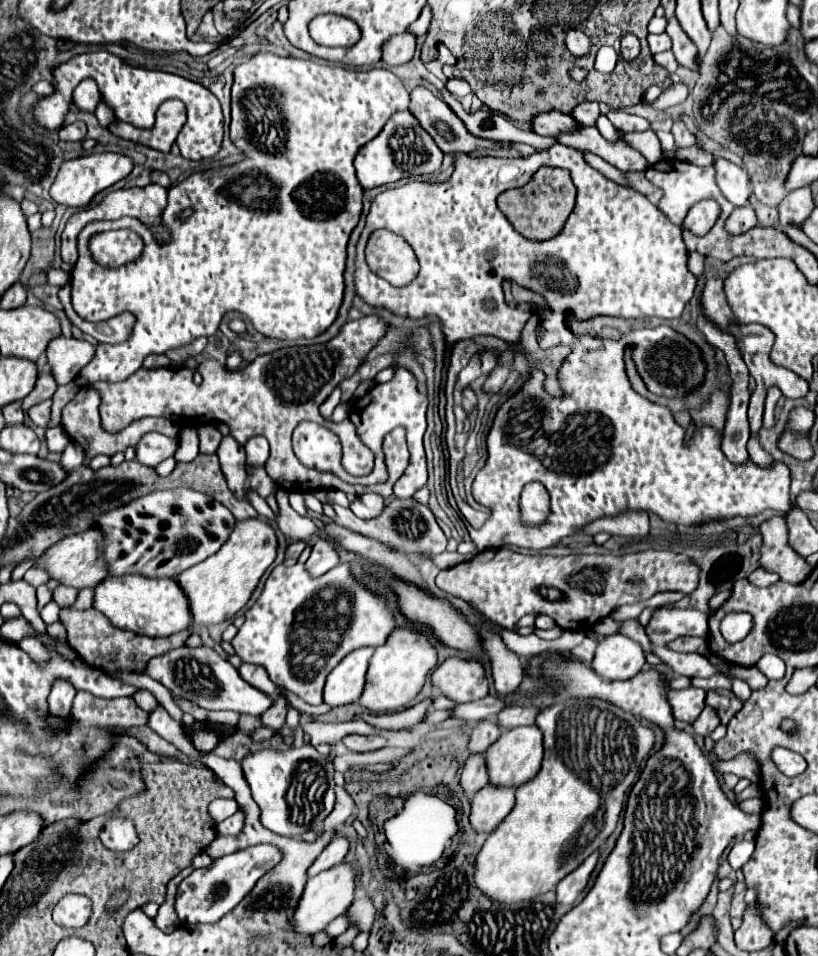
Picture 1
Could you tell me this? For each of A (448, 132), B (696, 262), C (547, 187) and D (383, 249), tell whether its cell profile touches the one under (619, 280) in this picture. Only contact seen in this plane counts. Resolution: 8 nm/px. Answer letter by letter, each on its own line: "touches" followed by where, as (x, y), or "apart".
A: touches (465, 152)
B: touches (689, 269)
C: touches (522, 186)
D: touches (381, 276)

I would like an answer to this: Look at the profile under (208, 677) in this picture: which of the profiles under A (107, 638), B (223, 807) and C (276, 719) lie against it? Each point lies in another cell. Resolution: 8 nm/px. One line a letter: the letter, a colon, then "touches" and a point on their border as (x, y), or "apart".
A: touches (161, 654)
B: apart
C: touches (268, 707)

